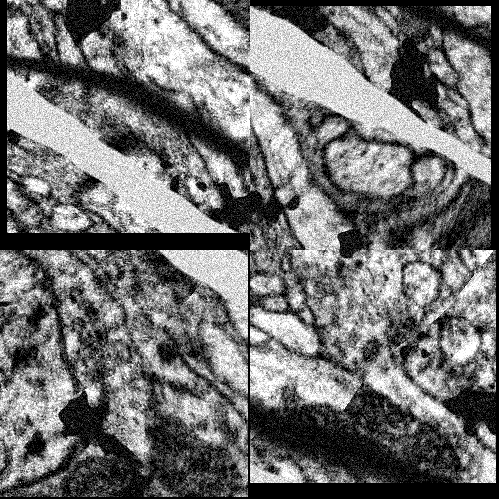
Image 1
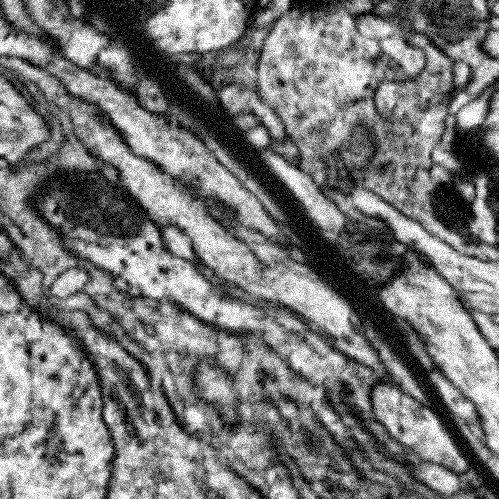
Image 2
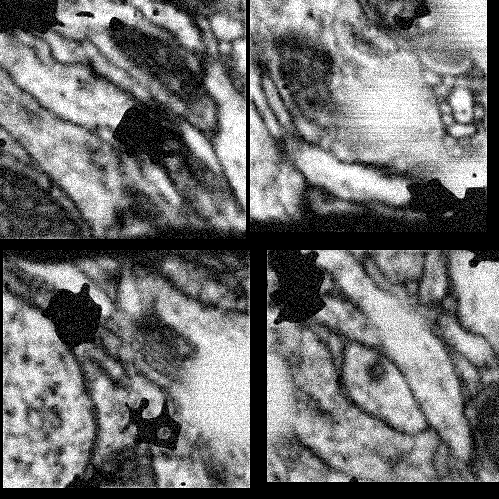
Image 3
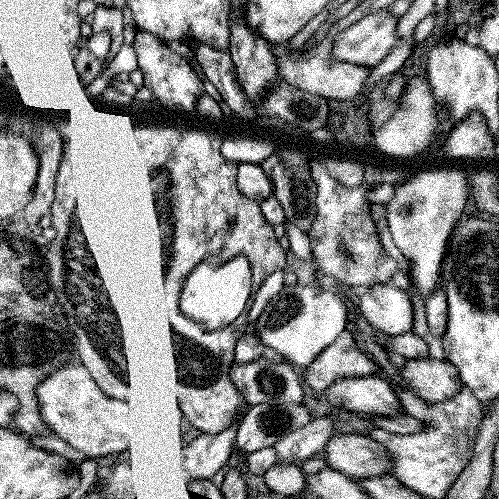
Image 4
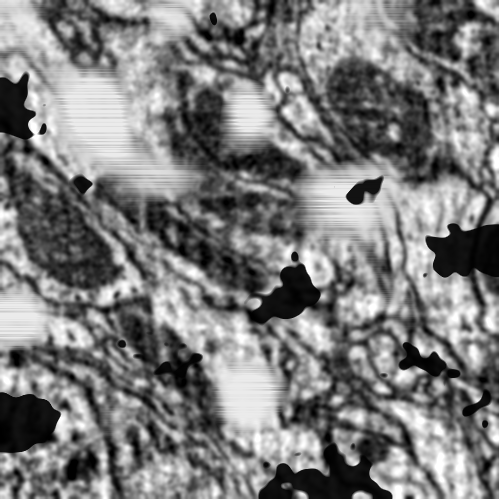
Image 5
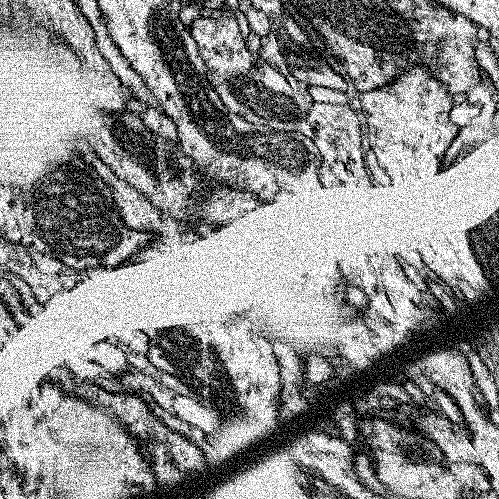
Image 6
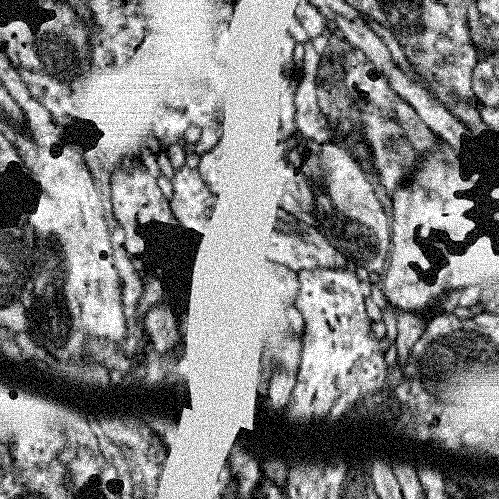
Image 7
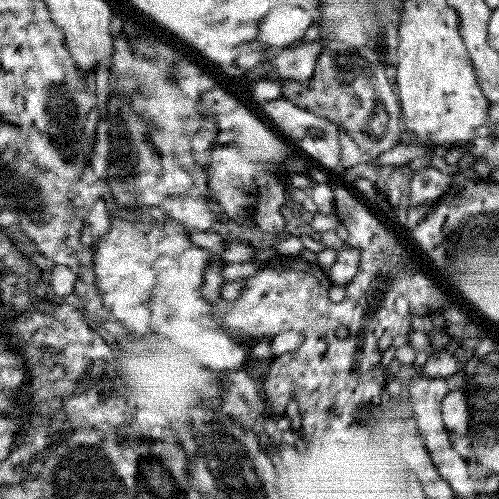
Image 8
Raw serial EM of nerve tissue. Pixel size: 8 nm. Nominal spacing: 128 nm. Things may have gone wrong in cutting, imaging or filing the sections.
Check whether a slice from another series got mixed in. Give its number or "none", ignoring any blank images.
4

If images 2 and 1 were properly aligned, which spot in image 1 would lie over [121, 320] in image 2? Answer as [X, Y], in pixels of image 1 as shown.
[88, 272]

